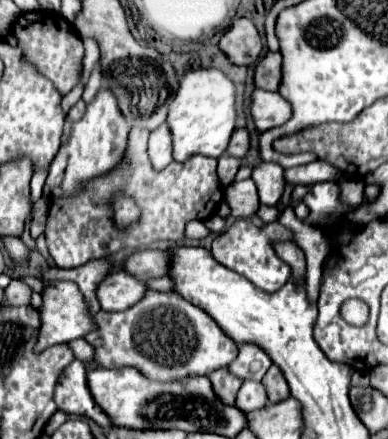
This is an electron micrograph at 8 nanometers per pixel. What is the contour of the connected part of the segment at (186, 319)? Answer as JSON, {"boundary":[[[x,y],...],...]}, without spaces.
{"boundary":[[[147,290],[145,296],[133,304],[131,308],[123,312],[105,312],[99,310],[95,316],[95,330],[85,334],[83,338],[93,346],[93,360],[91,366],[101,368],[135,368],[143,376],[159,382],[171,382],[171,380],[183,380],[189,376],[207,376],[213,370],[225,368],[233,362],[237,344],[223,334],[223,330],[215,324],[211,316],[207,316],[201,308],[193,306],[185,298],[181,298],[175,292],[157,292]]]}

